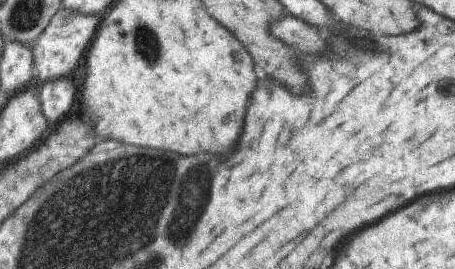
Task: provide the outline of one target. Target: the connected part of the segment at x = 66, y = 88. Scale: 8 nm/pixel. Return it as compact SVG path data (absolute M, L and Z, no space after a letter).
M70 80L48 82L48 84L40 86L38 98L42 102L48 122L56 124L74 112L72 108L74 108L74 100L76 100L76 86Z

